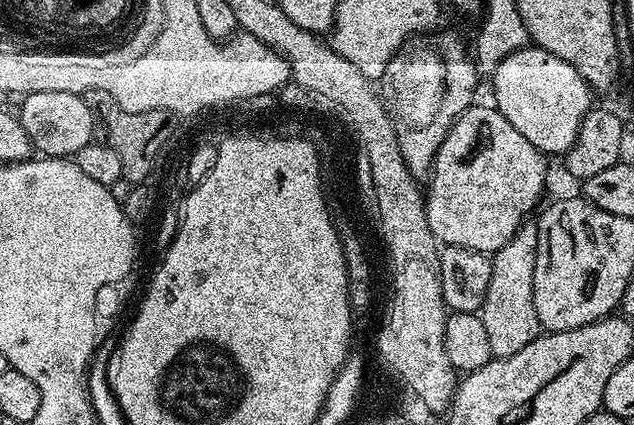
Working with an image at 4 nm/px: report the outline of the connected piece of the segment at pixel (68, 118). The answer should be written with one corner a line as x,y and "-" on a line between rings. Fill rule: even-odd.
42,90
19,101
20,125
26,130
33,149
44,158
72,158
82,146
93,143
94,129
90,109
86,107
83,95
58,90

